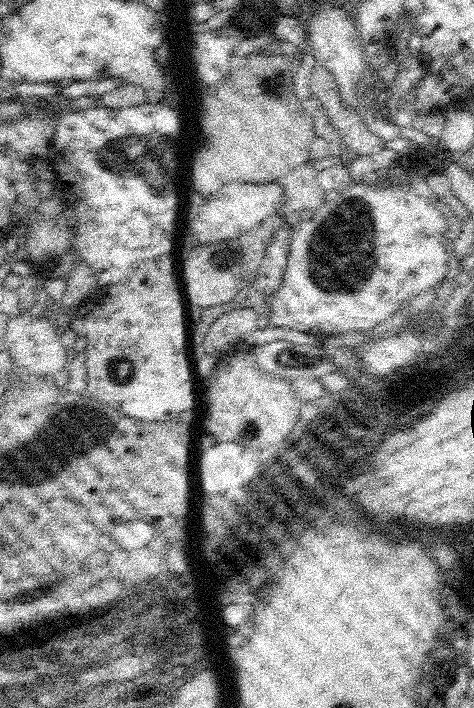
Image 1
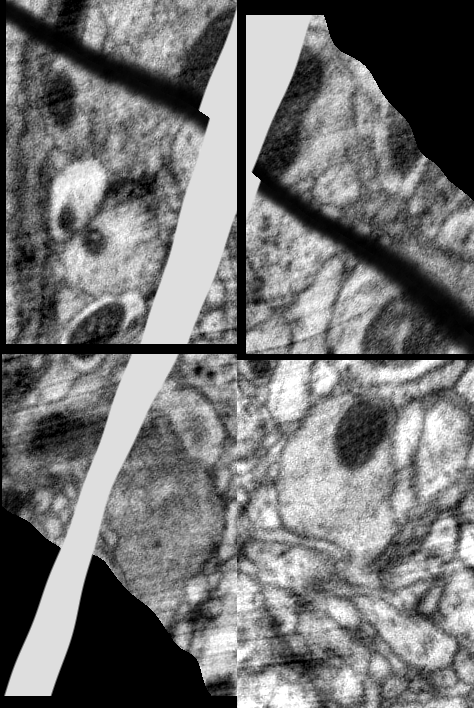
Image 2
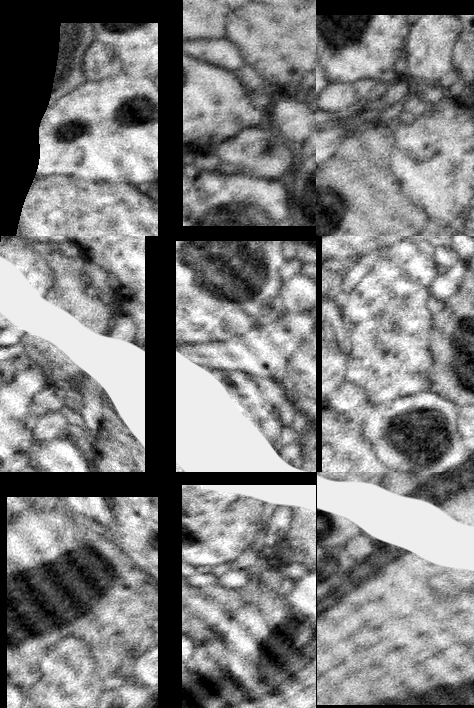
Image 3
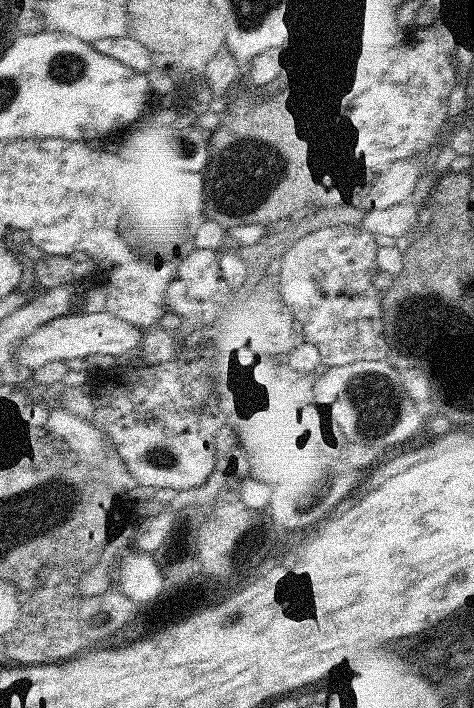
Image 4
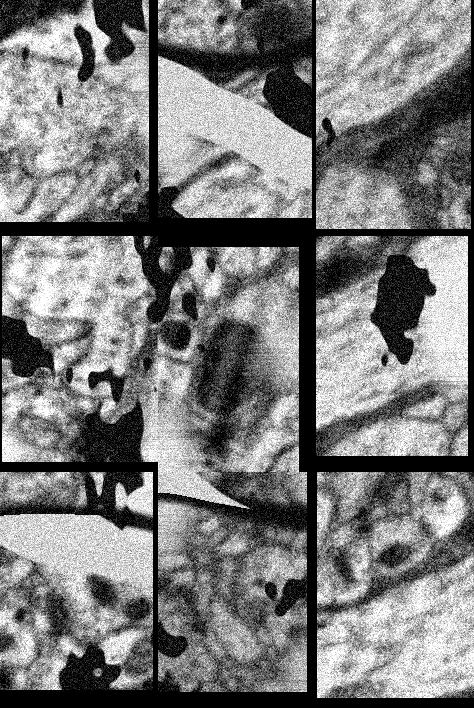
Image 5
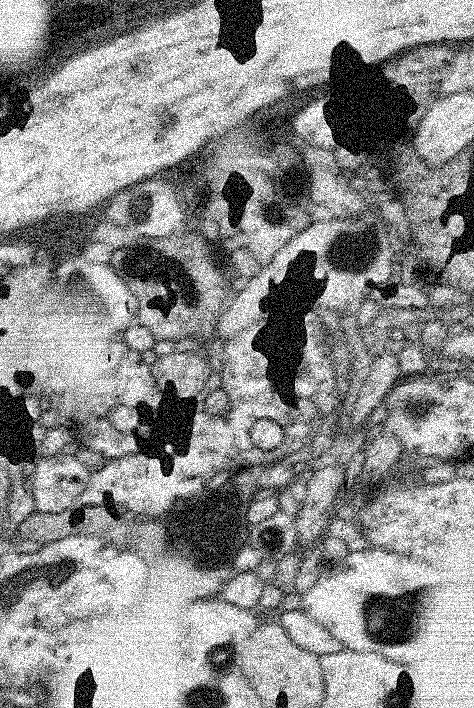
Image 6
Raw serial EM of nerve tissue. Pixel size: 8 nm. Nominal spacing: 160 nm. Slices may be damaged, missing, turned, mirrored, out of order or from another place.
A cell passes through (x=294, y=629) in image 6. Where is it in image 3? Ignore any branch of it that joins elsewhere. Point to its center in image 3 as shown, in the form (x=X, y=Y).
(x=217, y=52)

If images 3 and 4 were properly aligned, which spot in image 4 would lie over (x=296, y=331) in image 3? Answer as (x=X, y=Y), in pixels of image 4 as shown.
(x=225, y=296)

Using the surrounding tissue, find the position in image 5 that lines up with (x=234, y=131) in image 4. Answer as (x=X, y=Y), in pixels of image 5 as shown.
(x=220, y=322)

